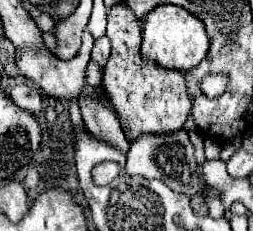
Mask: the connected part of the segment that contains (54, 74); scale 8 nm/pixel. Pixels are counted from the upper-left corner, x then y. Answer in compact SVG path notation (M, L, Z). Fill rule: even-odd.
M86 30L84 36L82 36L82 48L78 52L76 58L64 62L64 60L58 60L58 58L52 58L52 52L44 46L42 52L34 52L34 48L20 48L16 50L16 64L18 64L18 70L24 78L32 80L36 86L40 86L44 90L44 94L48 96L54 96L54 98L78 98L80 92L82 92L82 84L84 84L84 78L86 78L86 66L88 66L88 60L90 60L90 50L94 46L94 38L92 34Z

